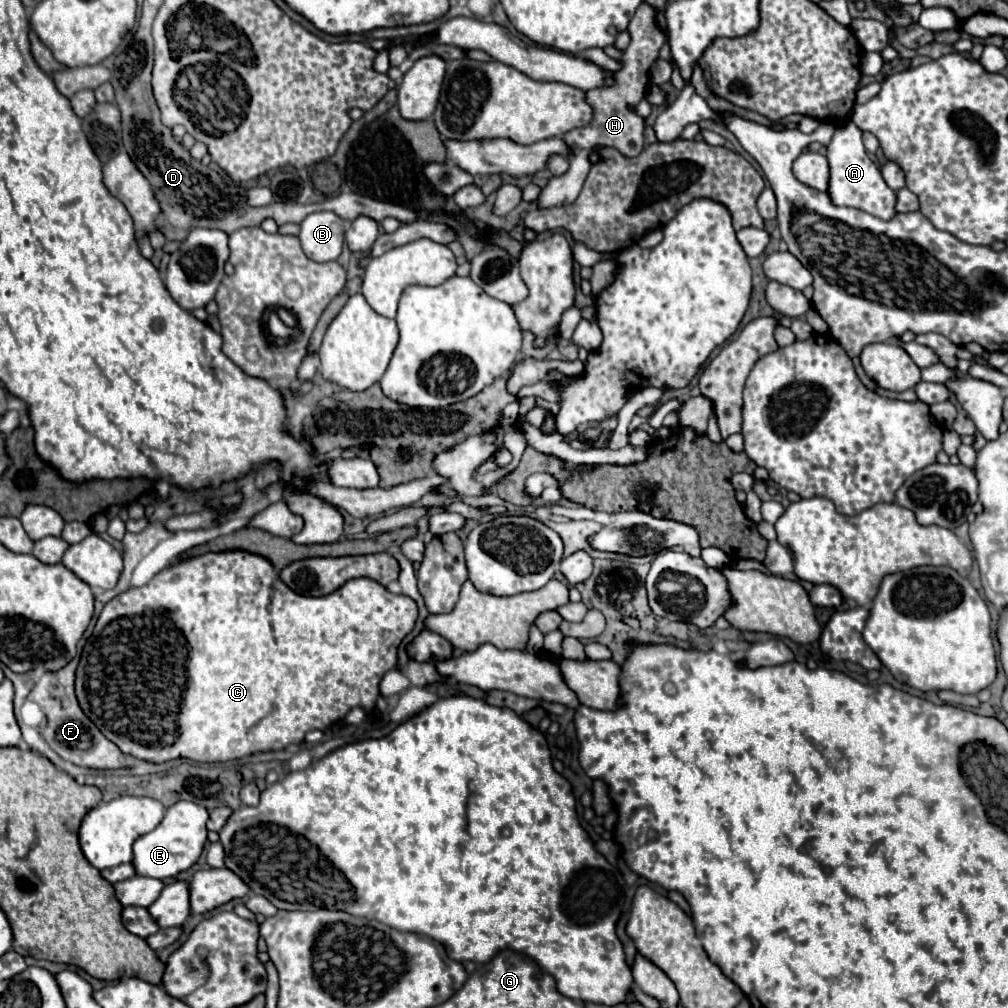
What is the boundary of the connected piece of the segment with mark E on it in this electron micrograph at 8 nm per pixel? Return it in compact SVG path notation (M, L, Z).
M177 802L171 808L167 808L165 818L161 824L151 830L145 836L139 836L133 844L133 866L139 876L147 878L157 878L157 880L167 880L175 878L179 872L189 870L197 858L203 852L203 844L207 840L207 824L209 812L203 806L197 806L195 802Z

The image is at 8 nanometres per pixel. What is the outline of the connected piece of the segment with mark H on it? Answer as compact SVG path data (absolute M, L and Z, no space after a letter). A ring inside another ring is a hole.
M643 2L629 22L629 34L631 34L631 44L625 48L623 56L619 58L621 70L613 72L613 84L587 90L587 104L593 108L593 120L589 124L585 124L583 128L575 128L575 130L565 132L565 136L561 138L569 148L569 170L563 176L553 176L549 180L549 184L543 188L543 192L539 196L541 208L571 204L579 196L585 176L589 174L589 168L591 168L589 156L593 152L597 152L605 146L611 146L629 158L641 154L645 118L631 112L629 106L635 106L645 98L645 92L651 84L649 68L657 60L659 50L665 44L665 32L661 32L661 28L657 24L657 8Z

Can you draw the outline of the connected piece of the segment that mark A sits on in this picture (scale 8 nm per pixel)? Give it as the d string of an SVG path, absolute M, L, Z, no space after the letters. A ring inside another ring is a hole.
M849 122L847 126L839 126L835 130L833 140L827 146L827 160L829 160L829 168L831 168L829 196L831 196L833 204L857 208L857 210L869 212L873 216L879 216L883 220L889 220L895 216L895 192L885 184L881 170L867 156L863 142L861 142L861 130L853 122Z

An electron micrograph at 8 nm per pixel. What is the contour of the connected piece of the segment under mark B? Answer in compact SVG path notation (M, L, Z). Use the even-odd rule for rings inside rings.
M313 212L301 222L301 246L315 262L337 260L343 246L343 220L335 212Z

